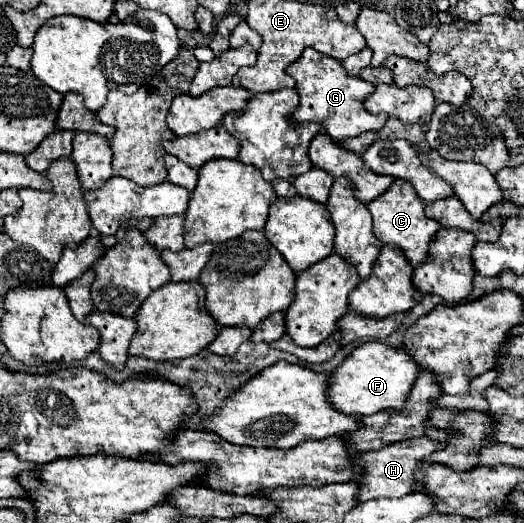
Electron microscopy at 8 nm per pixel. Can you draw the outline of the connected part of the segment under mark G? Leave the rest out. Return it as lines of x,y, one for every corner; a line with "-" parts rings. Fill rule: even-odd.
306,47
302,57
292,63
286,73
296,79
296,91
300,95
300,105
294,111
294,121
296,123
318,123
326,129
326,133
336,141
342,143
348,137
356,137
362,131
378,131
386,123
386,115
370,115
364,107
362,101
374,91
372,83
366,83
360,77
350,77
344,69
342,63
336,61
334,57
316,53
312,47

